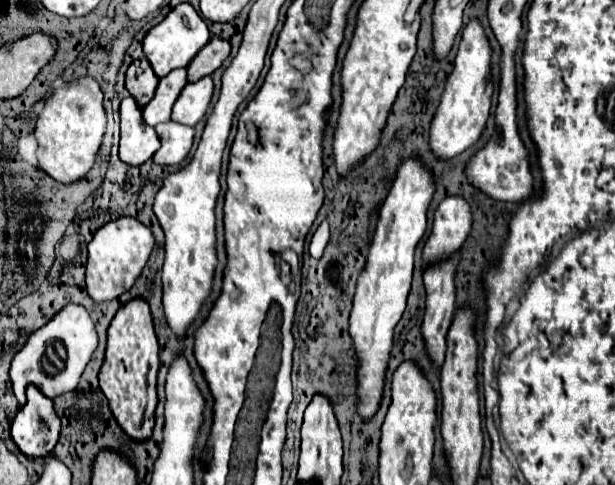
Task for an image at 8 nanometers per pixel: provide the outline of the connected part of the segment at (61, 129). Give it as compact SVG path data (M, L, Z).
M80 76L72 82L64 82L46 100L36 120L38 140L38 166L58 182L80 180L94 164L94 156L100 148L106 132L106 114L102 106L102 90L92 76Z

